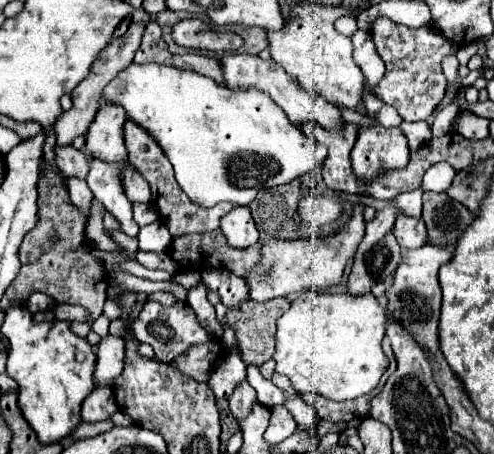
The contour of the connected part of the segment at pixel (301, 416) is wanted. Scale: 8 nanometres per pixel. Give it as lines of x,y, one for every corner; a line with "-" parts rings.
290,396
290,400
284,406
290,410
294,420
298,422
298,430
308,430
308,428
314,428
318,424
316,410
310,408
304,400
300,400
296,396

